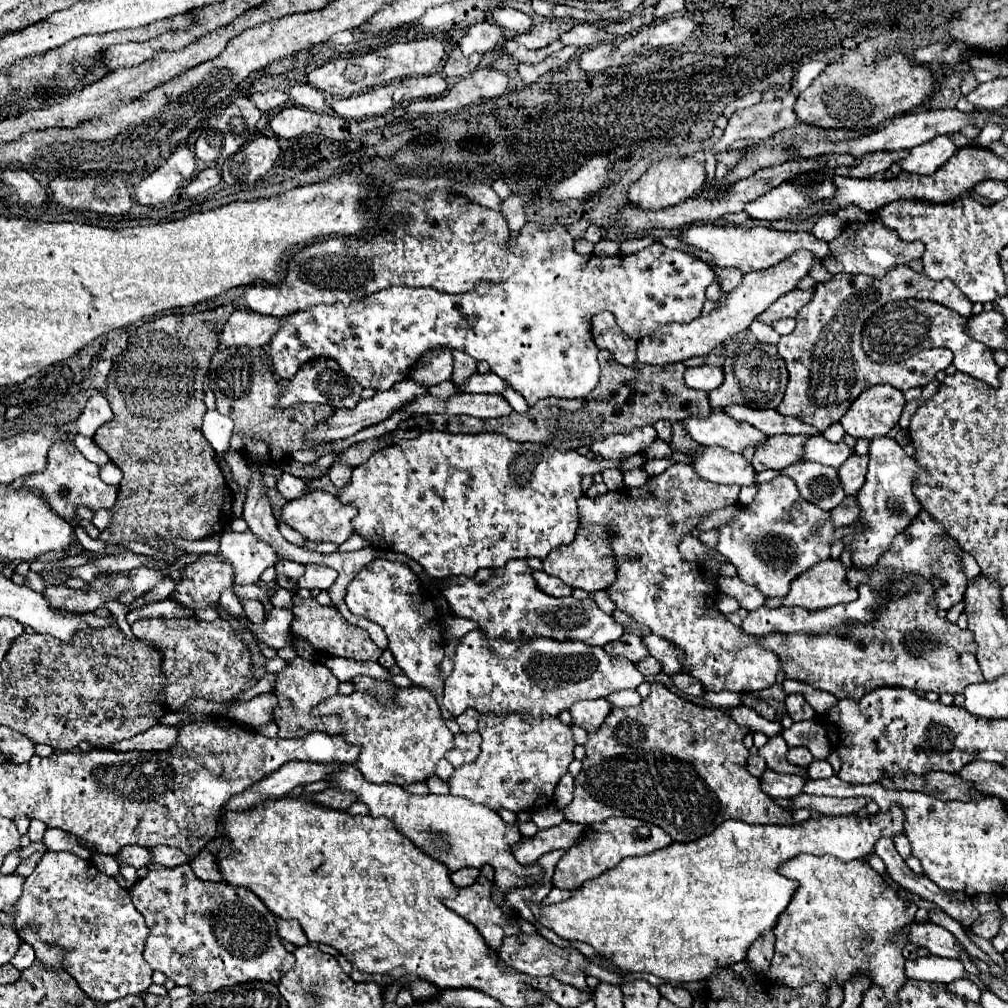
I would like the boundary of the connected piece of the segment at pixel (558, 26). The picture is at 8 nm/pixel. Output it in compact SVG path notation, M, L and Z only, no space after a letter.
M544 21L534 25L528 33L516 35L514 41L522 43L528 49L542 49L546 45L550 45L552 41L556 41L562 33L566 33L572 29L573 25L566 23L566 21Z

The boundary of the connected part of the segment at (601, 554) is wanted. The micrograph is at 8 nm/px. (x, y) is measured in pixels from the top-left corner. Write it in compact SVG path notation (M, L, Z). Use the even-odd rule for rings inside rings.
M580 525L576 531L576 539L568 545L562 545L554 549L542 563L544 571L552 577L562 579L566 585L572 589L584 589L588 593L596 593L600 589L608 589L616 581L616 571L618 571L618 561L614 561L614 551L610 547L610 537L612 537L610 527L602 525Z

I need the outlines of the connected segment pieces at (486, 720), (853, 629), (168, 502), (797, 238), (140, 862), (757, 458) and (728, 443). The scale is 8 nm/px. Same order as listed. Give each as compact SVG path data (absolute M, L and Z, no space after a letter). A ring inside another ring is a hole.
M480 715L478 733L482 735L482 753L474 763L460 767L450 777L450 793L466 797L474 803L482 803L492 811L536 811L542 805L552 803L554 789L558 781L568 773L568 765L574 755L574 739L568 725L562 725L558 717L554 719L530 719L526 715Z
M914 577L916 587L904 595L888 599L874 615L872 623L850 623L848 635L838 635L836 629L822 631L818 635L806 633L790 633L790 635L762 635L758 643L776 653L780 659L780 669L786 679L796 679L808 683L814 689L828 691L838 699L862 699L864 693L874 691L878 687L906 687L912 691L936 691L936 693L962 693L970 683L980 683L982 673L976 663L978 647L974 643L974 635L970 629L960 629L936 615L934 587L922 579Z
M222 305L210 311L190 313L190 315L160 315L152 321L128 327L126 379L108 379L108 389L106 389L106 397L112 405L114 419L102 425L94 435L94 443L100 449L104 449L110 461L124 473L116 505L112 507L114 511L112 525L110 529L100 533L100 539L104 543L116 545L122 541L140 541L140 543L162 541L174 547L172 541L176 537L198 541L222 533L226 525L232 521L233 495L230 495L226 479L218 467L216 453L206 443L200 427L204 414L208 411L204 404L204 379L209 372L210 357L213 357L218 350L220 343L218 331L220 327L224 327L234 309L236 309L234 305ZM162 341L188 343L188 351L162 351L164 345Z
M698 225L682 231L680 239L696 249L708 251L714 257L714 263L718 267L738 267L742 273L750 271L762 271L768 267L774 267L788 259L792 253L800 249L808 249L814 255L814 267L810 269L810 277L816 279L816 283L826 283L832 279L832 275L826 271L824 261L830 257L828 243L816 239L812 233L806 231L774 231L766 227L716 227L716 225Z
M130 845L130 847L126 847L118 853L118 859L132 865L132 867L136 867L136 869L140 869L140 867L148 867L152 863L152 853L146 847Z
M774 435L754 453L752 466L757 473L764 469L784 469L802 459L806 435Z
M714 409L708 417L688 417L682 425L702 447L722 447L732 453L742 453L744 447L758 447L766 441L766 437L750 423L730 419L722 409Z

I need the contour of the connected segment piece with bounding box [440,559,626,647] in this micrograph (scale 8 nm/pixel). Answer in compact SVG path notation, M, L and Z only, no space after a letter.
M512 559L510 563L506 563L506 567L500 569L482 569L478 571L474 577L450 577L444 579L440 589L444 593L444 597L448 599L452 611L458 617L466 617L466 619L474 619L478 623L478 627L488 635L488 637L504 637L508 641L518 641L518 639L528 639L528 637L552 637L558 641L584 641L590 645L598 645L604 647L610 641L616 641L624 635L624 625L620 625L612 615L604 613L596 601L592 597L588 599L576 599L576 597L550 597L542 591L538 591L538 587L534 587L534 577L530 575L530 567L526 565L524 559Z

